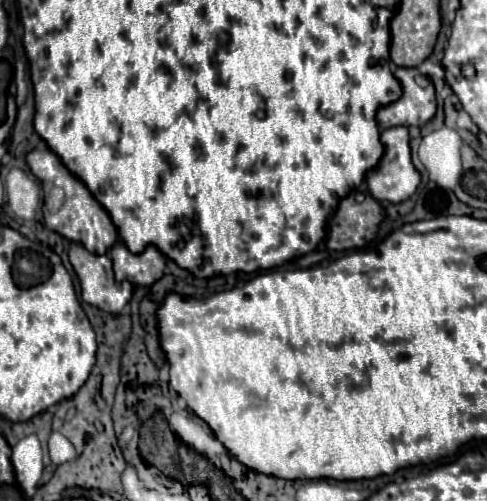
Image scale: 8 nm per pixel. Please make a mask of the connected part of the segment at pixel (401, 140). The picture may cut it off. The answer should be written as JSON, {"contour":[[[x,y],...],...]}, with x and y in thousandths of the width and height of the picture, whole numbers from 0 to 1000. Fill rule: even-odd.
{"contour":[[[811,251],[782,267],[782,283],[791,291],[791,311],[782,315],[778,335],[754,347],[754,371],[758,371],[758,383],[766,387],[766,395],[795,399],[795,403],[828,403],[852,387],[852,379],[864,363],[864,347],[856,343],[856,335],[844,323],[840,279],[844,279],[840,255],[832,255],[832,251]]]}

